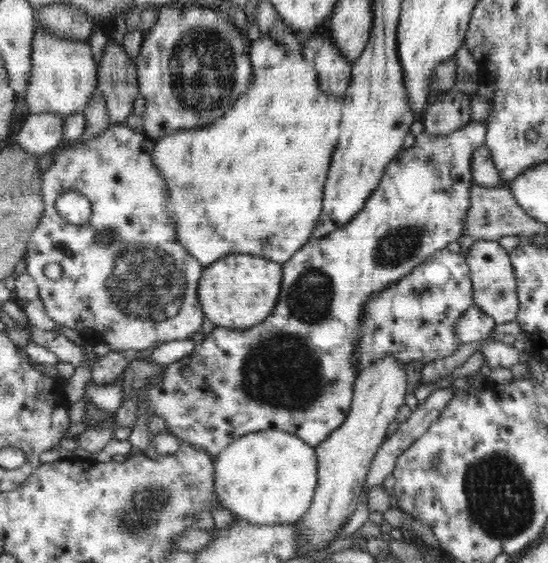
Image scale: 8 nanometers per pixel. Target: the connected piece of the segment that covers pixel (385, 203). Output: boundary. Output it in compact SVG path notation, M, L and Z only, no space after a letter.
M471 119L466 125L460 126L448 135L430 135L422 131L415 136L414 145L406 150L401 150L388 164L388 167L384 169L380 183L366 200L364 207L344 227L338 228L323 239L308 241L302 249L298 249L298 252L288 259L288 262L282 265L282 289L280 289L277 297L278 303L264 323L250 327L250 329L230 329L215 326L208 335L205 335L205 340L201 345L195 345L190 356L166 366L162 384L154 385L154 387L153 385L142 387L138 391L137 397L145 399L147 407L153 409L156 416L164 419L163 428L165 431L168 434L174 434L183 443L193 445L193 447L201 447L208 455L213 457L214 461L218 454L235 439L255 430L278 429L292 432L314 447L322 443L333 431L336 431L350 413L353 401L353 387L357 379L356 361L358 361L358 358L356 357L358 357L358 349L360 349L360 346L358 346L358 343L360 343L360 327L365 323L367 304L373 299L372 297L390 288L422 263L425 263L436 251L446 249L450 243L458 242L460 235L467 234L465 233L463 219L469 210L469 189L473 182L471 155L476 146L485 143L486 127L486 122L482 123Z

